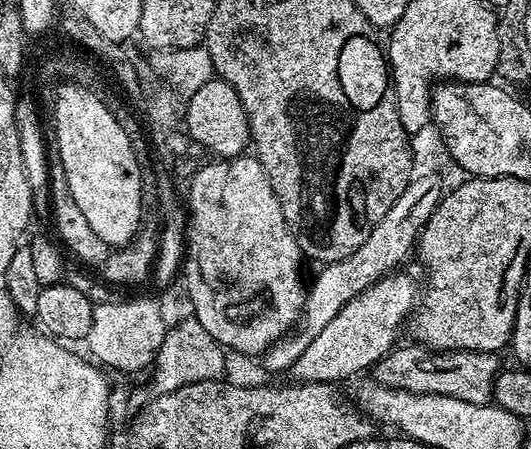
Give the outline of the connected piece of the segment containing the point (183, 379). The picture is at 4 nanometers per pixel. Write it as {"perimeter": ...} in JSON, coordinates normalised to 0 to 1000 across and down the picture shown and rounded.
{"perimeter":[[[350,704],[350,710],[339,715],[328,731],[318,728],[311,737],[305,771],[299,773],[299,784],[286,808],[282,851],[247,873],[237,895],[239,924],[256,924],[286,886],[341,866],[343,860],[362,857],[373,849],[416,844],[424,835],[422,791],[424,777],[388,742],[380,722],[367,706]]]}

